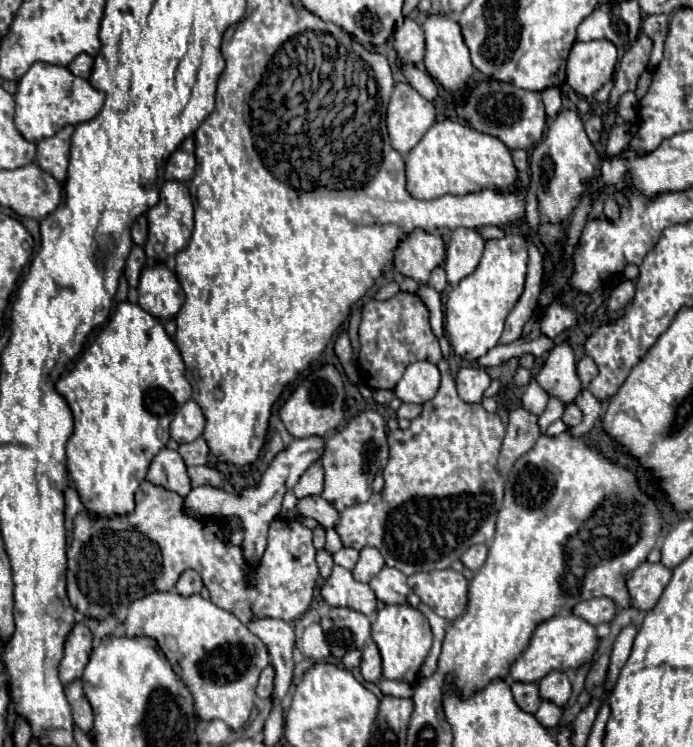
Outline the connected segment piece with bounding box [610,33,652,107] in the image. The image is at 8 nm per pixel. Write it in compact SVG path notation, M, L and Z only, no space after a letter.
M640 33L636 43L624 53L618 69L616 69L616 77L614 77L614 89L610 93L610 107L616 105L618 97L626 91L634 91L636 89L636 81L638 77L646 71L648 61L650 61L650 53L652 53L652 39L646 33Z

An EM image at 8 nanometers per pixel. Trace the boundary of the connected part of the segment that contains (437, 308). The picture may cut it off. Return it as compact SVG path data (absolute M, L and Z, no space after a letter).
M420 285L420 289L416 291L416 295L424 301L424 305L430 311L430 323L432 323L432 331L440 337L444 333L442 329L442 303L440 303L440 293L428 285Z

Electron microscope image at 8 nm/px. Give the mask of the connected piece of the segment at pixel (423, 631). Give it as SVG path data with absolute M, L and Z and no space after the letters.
M386 605L378 611L372 623L372 639L382 655L382 675L386 679L402 679L408 683L418 681L418 671L432 647L432 629L428 619L410 605Z

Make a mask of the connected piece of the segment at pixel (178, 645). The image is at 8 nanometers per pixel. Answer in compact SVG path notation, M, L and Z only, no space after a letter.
M156 591L128 605L124 627L128 637L152 637L158 643L174 673L192 693L200 719L220 719L234 731L244 727L254 707L258 675L270 665L266 645L244 623L200 595L182 597L176 591Z

